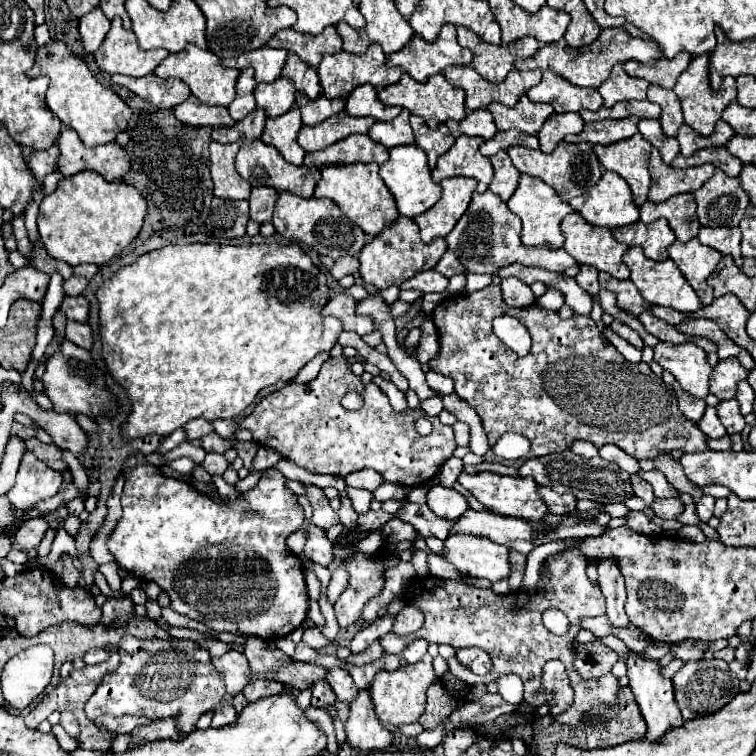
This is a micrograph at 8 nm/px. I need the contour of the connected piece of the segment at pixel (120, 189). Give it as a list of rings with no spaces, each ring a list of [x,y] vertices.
[[[86,170],[86,172],[78,172],[74,176],[64,178],[58,184],[58,190],[54,194],[44,196],[40,204],[38,232],[48,254],[60,262],[66,262],[70,266],[78,266],[86,262],[106,264],[138,236],[144,216],[146,216],[146,200],[134,186],[126,182],[106,182],[102,176]]]

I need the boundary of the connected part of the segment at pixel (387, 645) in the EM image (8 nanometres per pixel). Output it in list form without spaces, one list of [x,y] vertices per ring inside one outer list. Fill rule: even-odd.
[[[389,632],[380,638],[380,643],[388,654],[398,655],[402,650],[402,636]]]

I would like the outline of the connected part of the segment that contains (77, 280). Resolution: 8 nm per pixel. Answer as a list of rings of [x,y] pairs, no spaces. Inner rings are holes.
[[[74,274],[70,280],[66,280],[66,282],[64,282],[66,296],[80,296],[80,294],[84,292],[86,284],[88,284],[88,280],[86,280],[84,276],[76,276],[76,274]]]

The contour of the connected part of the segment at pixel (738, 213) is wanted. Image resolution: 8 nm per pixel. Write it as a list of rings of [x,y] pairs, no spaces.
[[[716,170],[716,174],[696,192],[696,204],[700,224],[718,228],[738,226],[750,200],[738,178],[730,178],[722,170]]]

